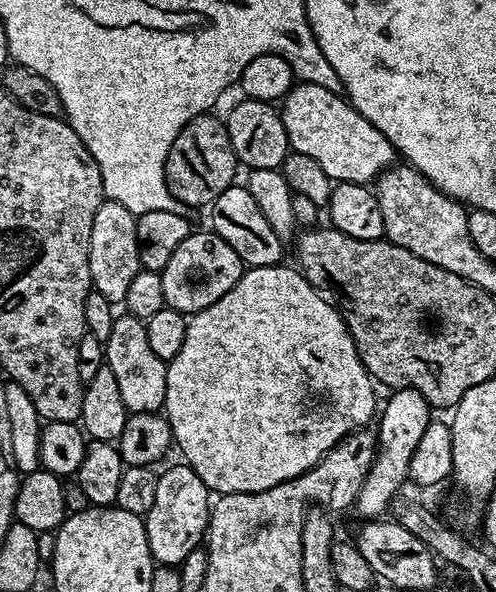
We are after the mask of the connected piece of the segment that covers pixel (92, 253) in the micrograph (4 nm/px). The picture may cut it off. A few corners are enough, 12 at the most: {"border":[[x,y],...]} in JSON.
{"border":[[111,200],[94,212],[92,289],[123,303],[142,269],[136,220]]}

